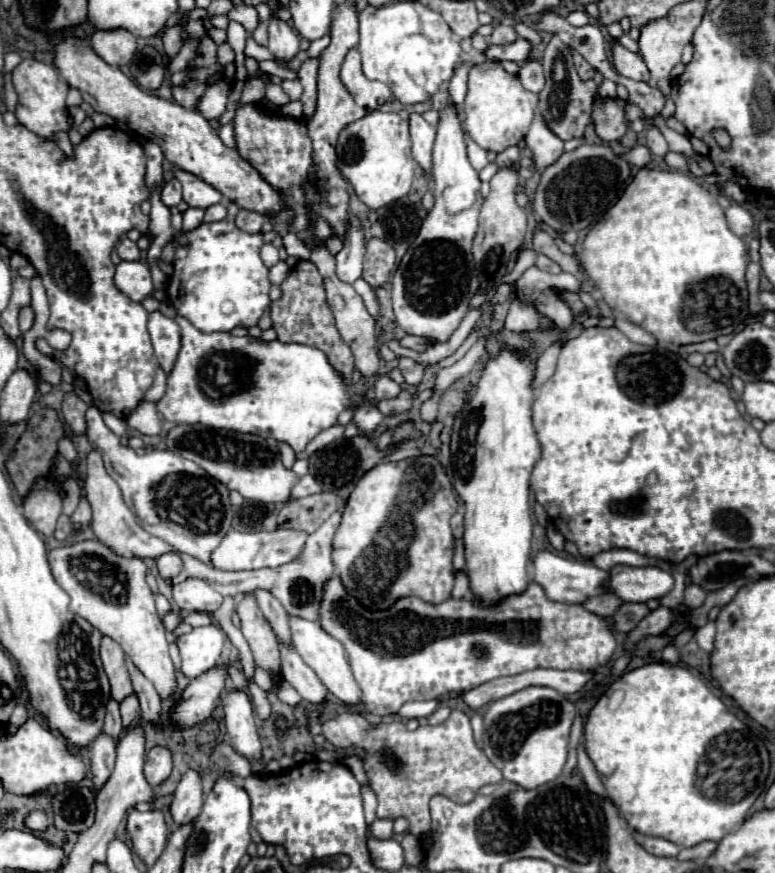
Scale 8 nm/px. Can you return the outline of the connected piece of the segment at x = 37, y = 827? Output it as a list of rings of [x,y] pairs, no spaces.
[[[32,811],[28,815],[28,819],[26,819],[26,825],[30,829],[34,829],[34,831],[42,831],[42,829],[46,829],[50,825],[50,815],[44,813],[44,811]]]

